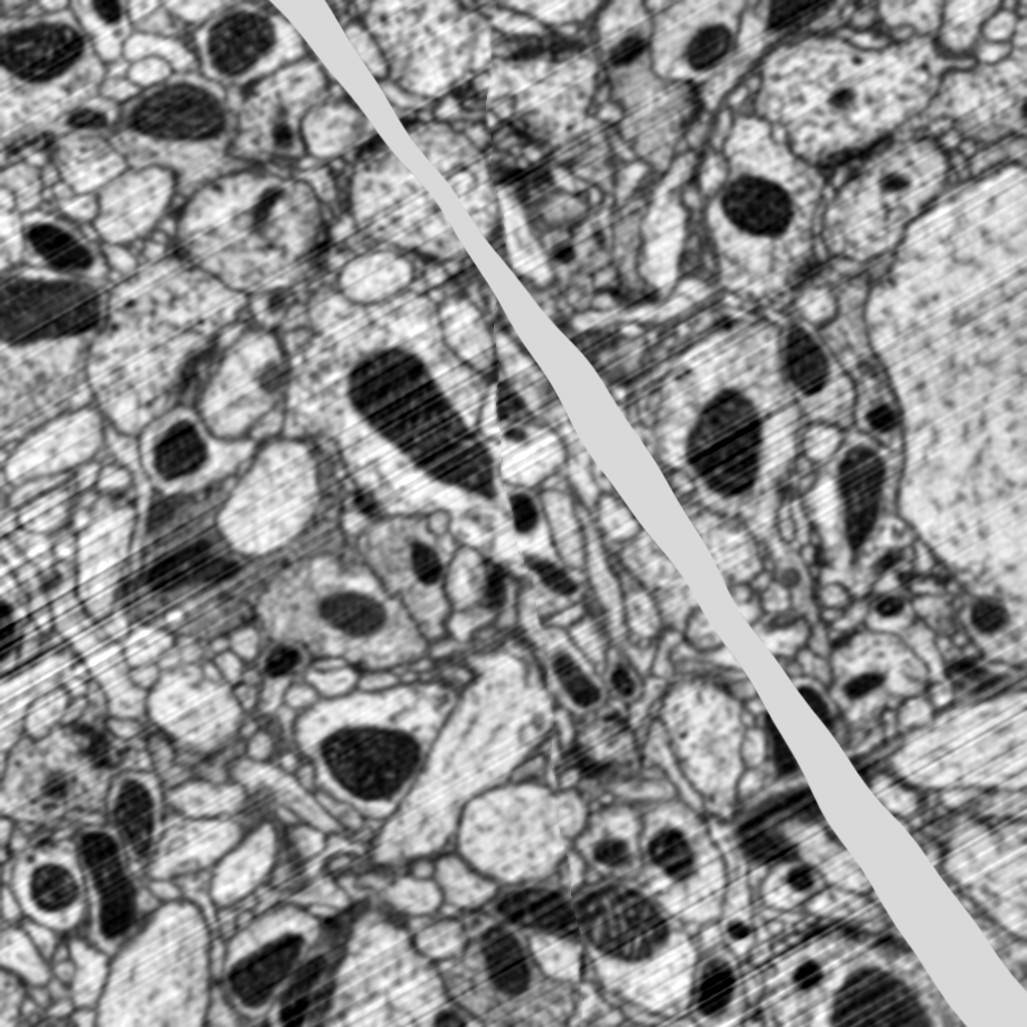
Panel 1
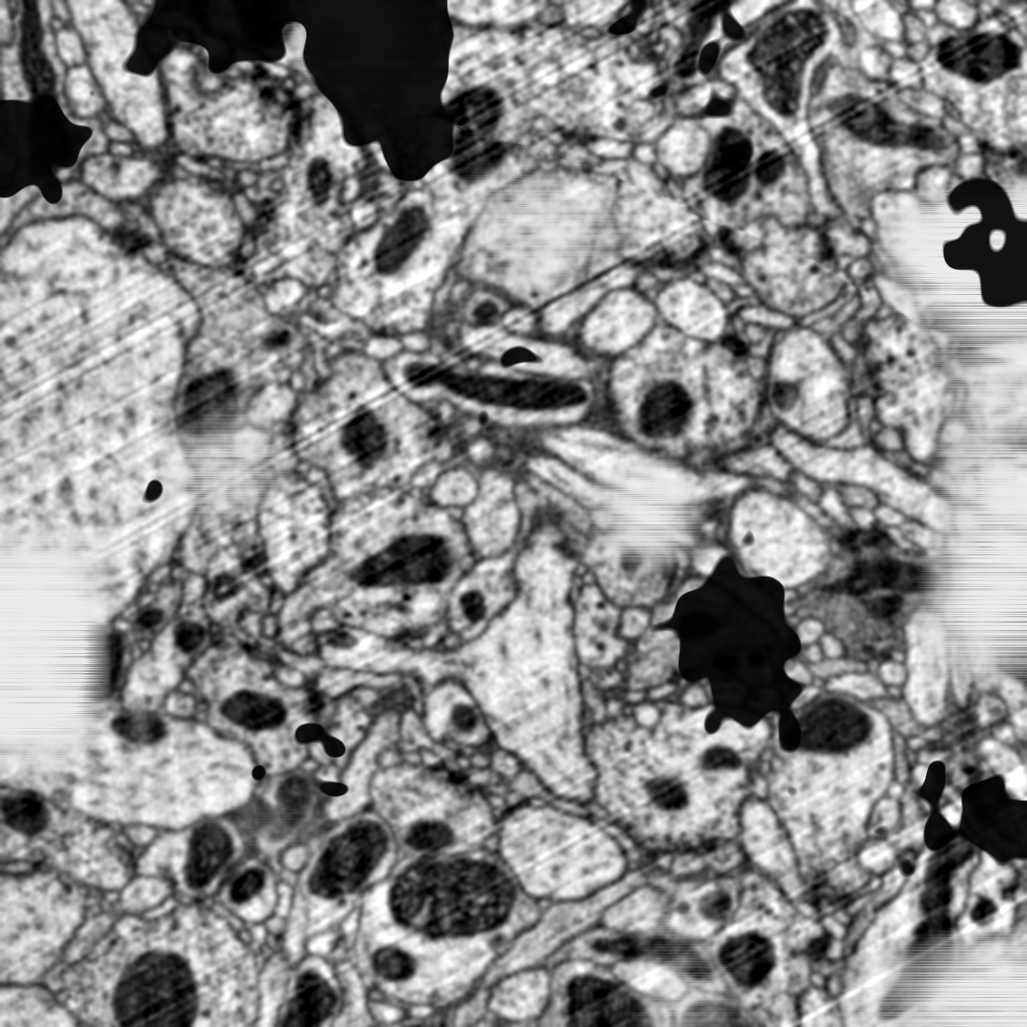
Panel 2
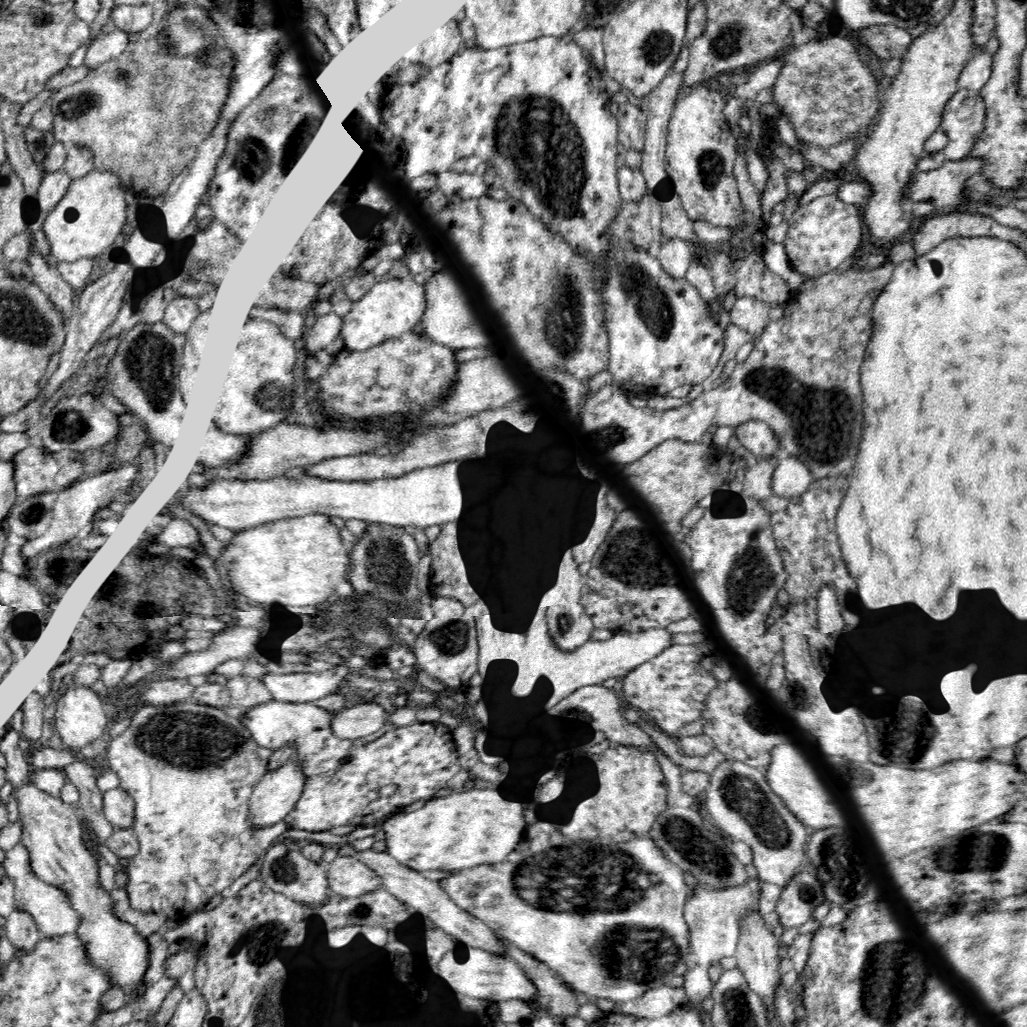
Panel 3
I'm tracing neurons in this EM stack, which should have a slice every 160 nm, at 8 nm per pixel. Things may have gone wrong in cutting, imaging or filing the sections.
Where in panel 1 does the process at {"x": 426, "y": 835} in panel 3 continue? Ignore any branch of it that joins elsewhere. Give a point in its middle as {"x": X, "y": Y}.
{"x": 517, "y": 833}

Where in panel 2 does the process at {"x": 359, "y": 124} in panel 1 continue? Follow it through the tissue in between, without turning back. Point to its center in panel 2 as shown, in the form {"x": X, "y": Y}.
{"x": 685, "y": 148}

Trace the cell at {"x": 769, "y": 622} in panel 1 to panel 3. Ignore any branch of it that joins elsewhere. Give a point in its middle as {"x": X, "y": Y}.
{"x": 524, "y": 674}

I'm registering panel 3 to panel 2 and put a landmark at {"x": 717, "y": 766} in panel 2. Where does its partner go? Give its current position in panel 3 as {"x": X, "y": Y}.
{"x": 329, "y": 754}

